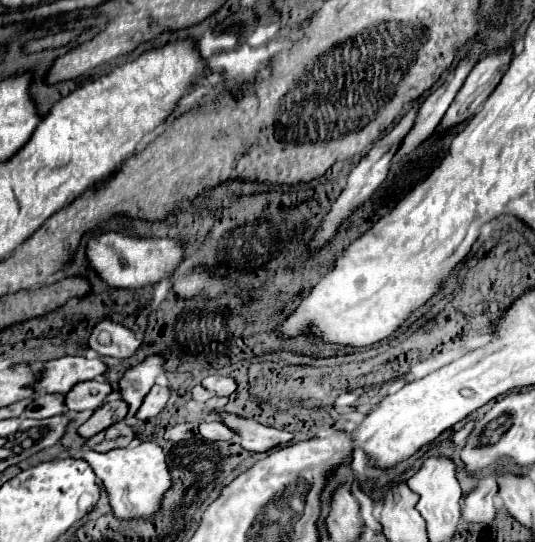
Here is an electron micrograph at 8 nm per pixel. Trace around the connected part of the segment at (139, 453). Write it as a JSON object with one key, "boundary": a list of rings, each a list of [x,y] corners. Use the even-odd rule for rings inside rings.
{"boundary":[[[142,442],[136,448],[118,448],[110,452],[96,452],[90,448],[80,448],[78,452],[66,450],[66,456],[70,458],[82,458],[86,460],[92,470],[100,476],[102,484],[106,486],[110,494],[110,506],[114,510],[114,516],[124,518],[150,518],[158,512],[164,492],[170,488],[172,478],[166,466],[166,456],[162,448],[154,442]]]}

